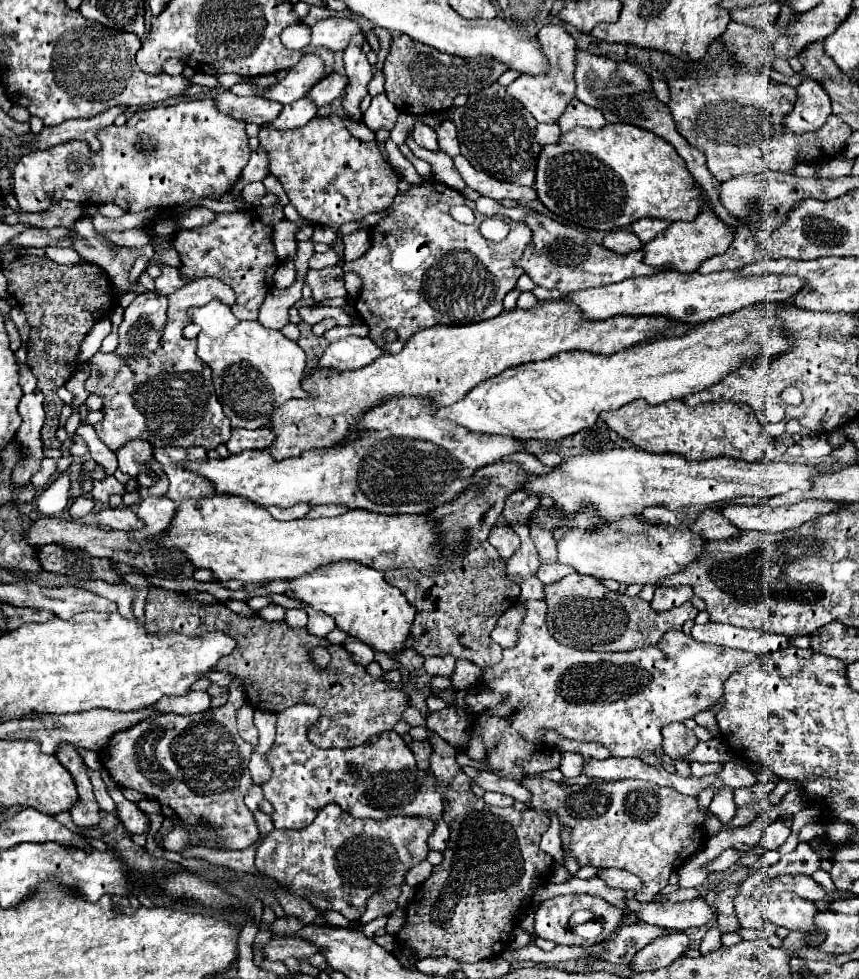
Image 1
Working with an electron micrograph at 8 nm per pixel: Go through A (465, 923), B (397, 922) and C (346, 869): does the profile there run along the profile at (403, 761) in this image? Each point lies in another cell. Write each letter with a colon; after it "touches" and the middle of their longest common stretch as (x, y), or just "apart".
A: touches (443, 807)
B: apart
C: touches (363, 818)

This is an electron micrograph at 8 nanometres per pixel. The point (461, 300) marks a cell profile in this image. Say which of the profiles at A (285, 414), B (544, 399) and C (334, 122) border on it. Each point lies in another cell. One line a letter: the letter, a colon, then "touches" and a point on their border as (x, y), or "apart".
A: touches (442, 325)
B: apart
C: touches (391, 203)

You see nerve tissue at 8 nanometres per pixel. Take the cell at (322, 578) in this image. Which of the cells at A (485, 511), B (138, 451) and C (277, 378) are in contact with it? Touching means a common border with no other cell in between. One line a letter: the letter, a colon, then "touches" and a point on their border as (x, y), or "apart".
A: touches (405, 598)
B: apart
C: apart

